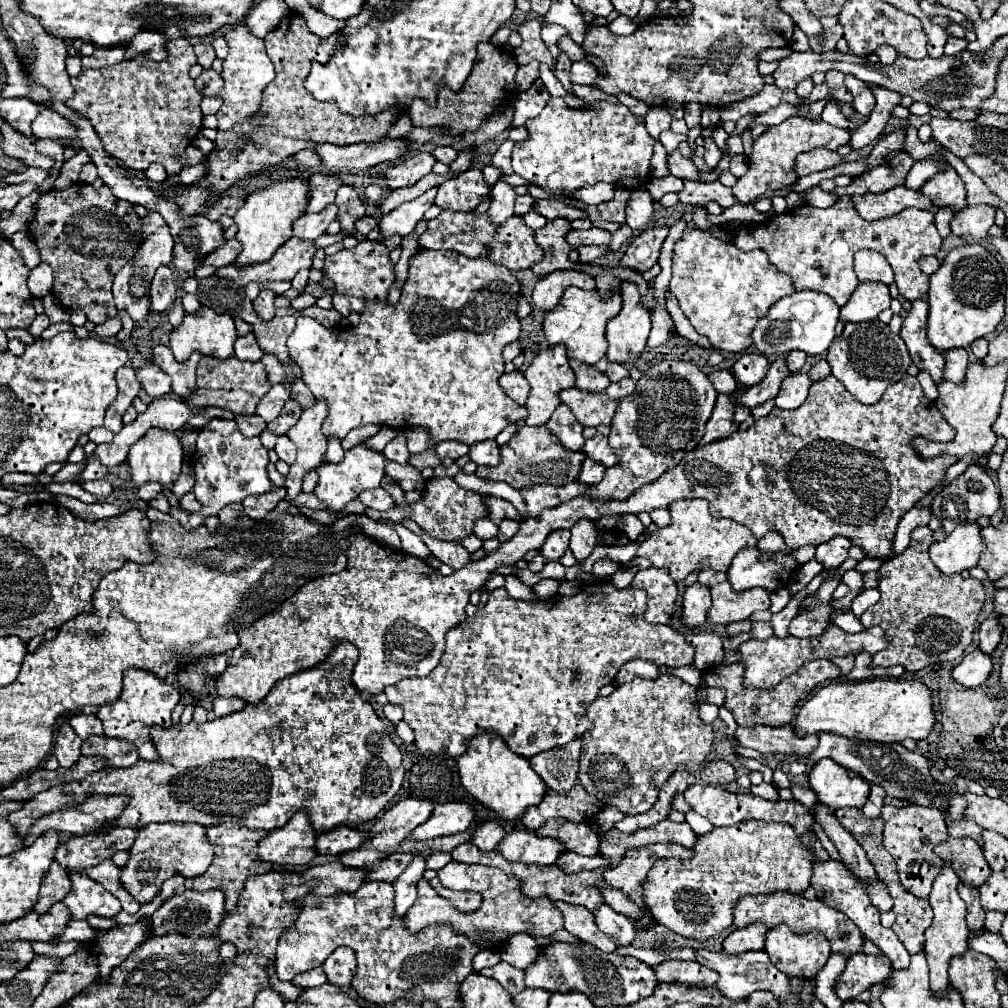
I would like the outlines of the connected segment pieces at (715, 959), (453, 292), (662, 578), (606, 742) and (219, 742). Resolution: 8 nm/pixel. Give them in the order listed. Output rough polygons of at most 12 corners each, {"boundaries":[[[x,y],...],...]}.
{"boundaries":[[[697,950],[733,1002],[755,990],[791,998],[791,982],[765,950],[727,956]],[[419,250],[395,306],[297,318],[327,438],[495,438],[517,280]],[[665,568],[639,570],[633,588],[647,592],[645,618],[667,624],[677,586]],[[635,678],[587,708],[579,782],[647,812],[715,740],[696,687]],[[357,648],[237,714],[151,726],[157,762],[103,768],[7,820],[93,794],[113,826],[375,820],[401,752],[353,686]]]}

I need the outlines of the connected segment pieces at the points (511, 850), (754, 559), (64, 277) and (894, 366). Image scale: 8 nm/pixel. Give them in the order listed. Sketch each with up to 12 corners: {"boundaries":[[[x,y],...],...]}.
{"boundaries":[[[511,832],[497,850],[509,862],[555,864],[565,848],[535,832]],[[749,548],[735,556],[727,580],[735,592],[791,582],[797,564]],[[73,184],[29,224],[53,296],[117,316],[115,274],[143,242],[135,206]],[[879,320],[847,324],[829,346],[831,374],[875,404],[911,366]]]}

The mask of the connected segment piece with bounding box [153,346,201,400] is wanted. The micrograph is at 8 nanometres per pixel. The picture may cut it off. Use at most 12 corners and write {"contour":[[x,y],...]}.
{"contour":[[153,346],[153,362],[171,376],[173,392],[183,400],[197,390],[193,352],[177,362],[169,346]]}

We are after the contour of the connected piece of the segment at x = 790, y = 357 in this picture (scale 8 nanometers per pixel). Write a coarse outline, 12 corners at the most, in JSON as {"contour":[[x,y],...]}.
{"contour":[[801,350],[787,354],[791,372],[803,370],[807,354]]}

